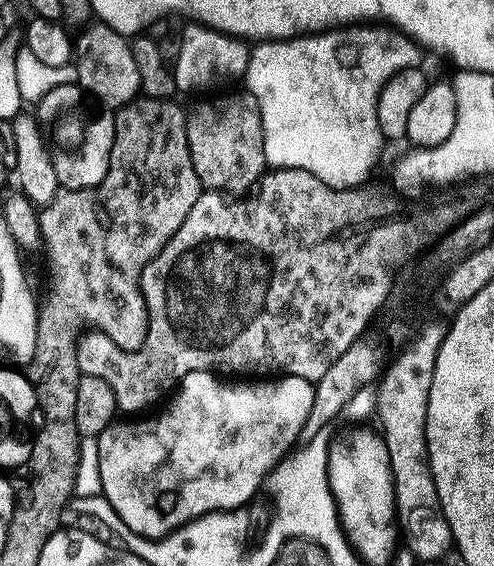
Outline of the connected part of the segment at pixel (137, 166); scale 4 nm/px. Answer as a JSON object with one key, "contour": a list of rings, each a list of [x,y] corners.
{"contour":[[[136,97],[114,112],[115,140],[109,153],[105,177],[96,187],[80,191],[60,190],[52,203],[38,212],[39,234],[47,242],[51,263],[55,266],[55,295],[59,298],[59,315],[63,319],[80,319],[91,329],[103,331],[116,341],[123,341],[127,331],[135,331],[136,344],[147,336],[147,306],[139,288],[139,276],[145,265],[181,229],[189,209],[205,188],[193,167],[187,136],[187,111],[175,104],[174,98]]]}

